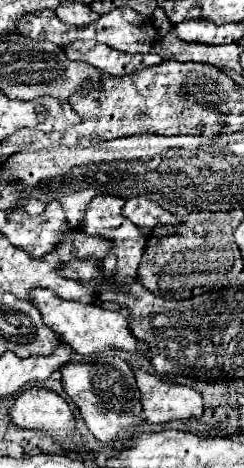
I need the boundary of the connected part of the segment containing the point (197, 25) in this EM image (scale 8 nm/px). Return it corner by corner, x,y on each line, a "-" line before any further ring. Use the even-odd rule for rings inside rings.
201,18
181,22
181,24
175,26
175,34
183,42
197,42
197,44
201,44
203,42
203,24
207,24
207,22
203,22

